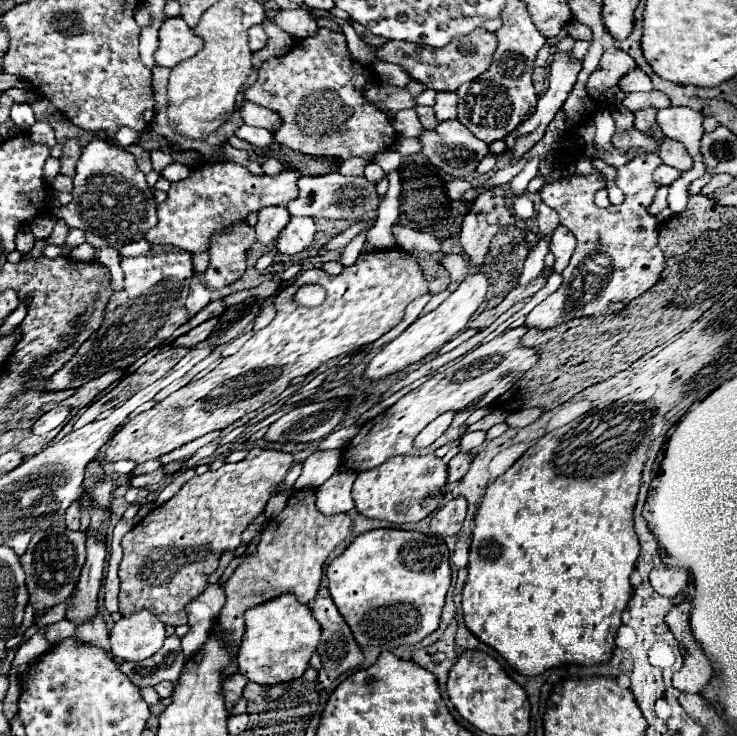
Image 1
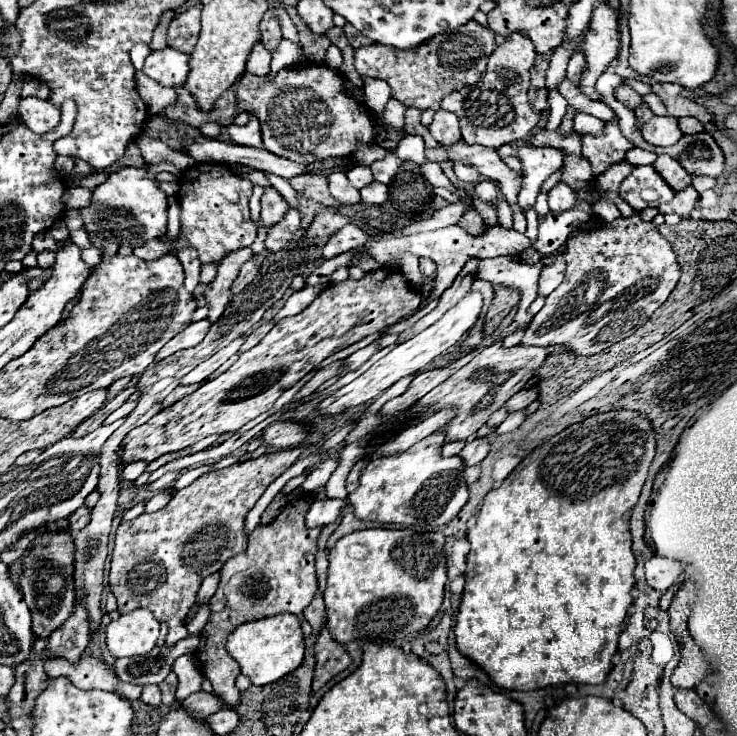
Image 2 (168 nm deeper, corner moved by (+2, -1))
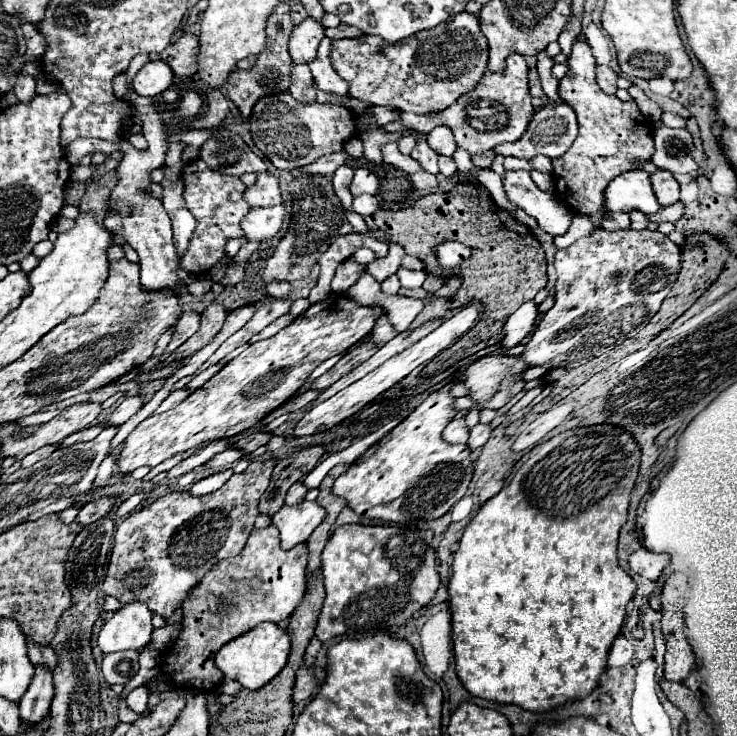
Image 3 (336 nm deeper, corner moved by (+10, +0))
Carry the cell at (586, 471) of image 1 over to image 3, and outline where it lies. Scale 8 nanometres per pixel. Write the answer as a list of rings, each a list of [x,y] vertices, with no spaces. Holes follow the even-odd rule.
[[[590,425],[590,427],[574,427],[568,431],[562,431],[560,435],[536,445],[532,451],[528,451],[520,465],[514,469],[512,479],[508,479],[498,495],[488,499],[478,515],[466,525],[464,535],[460,539],[460,547],[454,553],[452,561],[452,577],[448,583],[448,605],[452,611],[452,647],[454,647],[454,659],[456,659],[456,673],[462,681],[462,685],[474,695],[492,699],[498,703],[514,703],[528,711],[548,711],[550,707],[562,705],[568,699],[582,699],[586,697],[596,685],[606,669],[608,649],[614,641],[614,637],[620,633],[626,605],[634,597],[636,583],[632,577],[618,565],[616,557],[616,545],[618,545],[618,531],[626,523],[628,513],[628,501],[630,491],[636,483],[640,467],[640,447],[634,441],[634,437],[616,425]]]

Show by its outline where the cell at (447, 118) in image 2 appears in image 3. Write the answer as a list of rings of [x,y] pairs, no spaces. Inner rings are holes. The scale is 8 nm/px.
[[[434,127],[430,133],[428,133],[428,145],[438,153],[438,155],[454,155],[456,151],[456,143],[454,143],[454,135],[452,135],[452,129],[450,127]]]

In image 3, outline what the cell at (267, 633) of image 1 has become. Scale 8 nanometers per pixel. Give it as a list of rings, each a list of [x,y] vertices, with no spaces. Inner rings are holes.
[[[262,623],[254,627],[250,633],[242,633],[234,641],[228,641],[218,653],[216,653],[216,667],[230,679],[238,681],[242,687],[254,691],[266,685],[272,677],[276,677],[282,667],[286,665],[290,653],[290,637],[284,629],[280,629],[276,623]]]

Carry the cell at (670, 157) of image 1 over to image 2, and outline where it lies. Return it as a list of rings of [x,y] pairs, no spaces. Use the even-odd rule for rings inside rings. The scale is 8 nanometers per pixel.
[[[662,154],[656,158],[656,162],[652,164],[656,168],[656,172],[666,180],[666,184],[674,190],[674,192],[680,192],[684,190],[686,186],[690,186],[690,178],[686,174],[686,170],[682,170],[682,166],[678,166],[678,162],[674,162],[670,156]]]

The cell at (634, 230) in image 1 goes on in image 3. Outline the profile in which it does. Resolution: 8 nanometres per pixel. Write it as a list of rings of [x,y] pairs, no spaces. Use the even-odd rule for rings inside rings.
[[[600,227],[588,237],[578,239],[570,247],[558,249],[554,265],[558,273],[554,287],[554,307],[546,311],[544,317],[538,321],[520,357],[524,357],[530,365],[572,369],[588,363],[592,357],[614,349],[626,339],[626,335],[646,325],[656,315],[678,277],[680,247],[660,231],[634,231],[632,227],[620,231],[606,231]]]

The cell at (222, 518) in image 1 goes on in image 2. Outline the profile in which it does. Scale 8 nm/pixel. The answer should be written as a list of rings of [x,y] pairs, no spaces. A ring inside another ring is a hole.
[[[288,448],[210,472],[192,486],[174,492],[162,510],[142,514],[130,522],[122,520],[114,540],[108,578],[110,592],[118,600],[118,612],[126,614],[136,608],[152,610],[154,616],[170,628],[166,646],[174,646],[180,638],[186,638],[184,618],[194,606],[202,580],[220,572],[228,558],[246,550],[246,514],[254,508],[268,484],[292,466],[300,454],[302,448]]]

